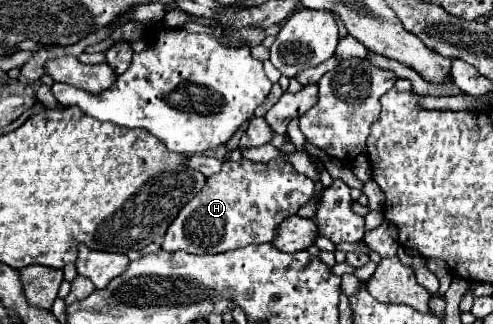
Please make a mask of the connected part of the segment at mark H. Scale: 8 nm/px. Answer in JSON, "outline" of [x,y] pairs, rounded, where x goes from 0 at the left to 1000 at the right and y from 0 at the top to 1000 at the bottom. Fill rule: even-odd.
{"outline":[[[505,491],[489,497],[456,497],[452,522],[420,552],[412,590],[404,590],[367,651],[363,670],[339,707],[339,731],[331,738],[335,775],[379,775],[396,787],[412,781],[452,781],[465,769],[485,769],[509,750],[546,750],[558,725],[558,701],[586,664],[598,664],[611,633],[619,633],[635,608],[635,559],[611,534],[602,534],[574,491],[554,491],[546,503],[513,503]]]}

